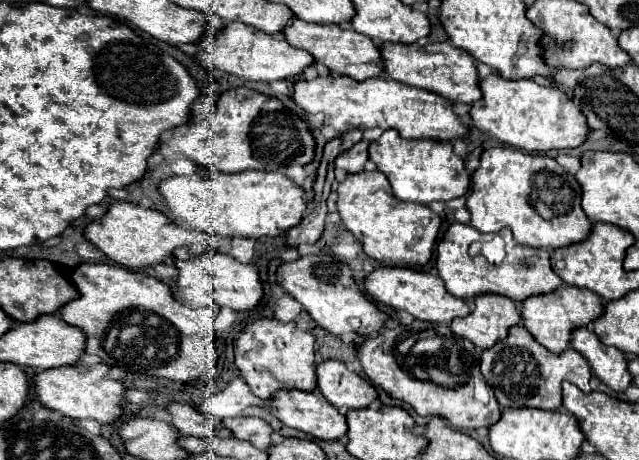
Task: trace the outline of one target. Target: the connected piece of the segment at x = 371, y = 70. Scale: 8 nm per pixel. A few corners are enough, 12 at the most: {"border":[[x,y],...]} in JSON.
{"border":[[295,18],[283,38],[331,72],[383,74],[371,38]]}

